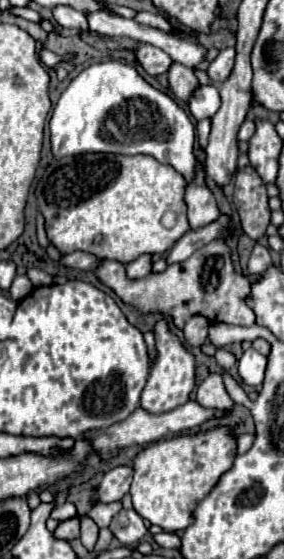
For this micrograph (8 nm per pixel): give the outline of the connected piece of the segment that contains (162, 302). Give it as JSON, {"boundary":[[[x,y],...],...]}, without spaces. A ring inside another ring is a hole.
{"boundary":[[[214,239],[194,251],[194,255],[184,263],[168,265],[164,273],[150,273],[148,277],[138,281],[128,279],[124,265],[118,261],[102,261],[102,265],[96,269],[96,275],[104,285],[114,289],[124,303],[136,305],[140,311],[158,311],[164,317],[172,319],[176,327],[184,327],[184,323],[196,313],[206,315],[212,323],[224,321],[250,327],[256,321],[252,307],[246,303],[252,283],[248,277],[234,271],[232,249],[224,239]]]}

